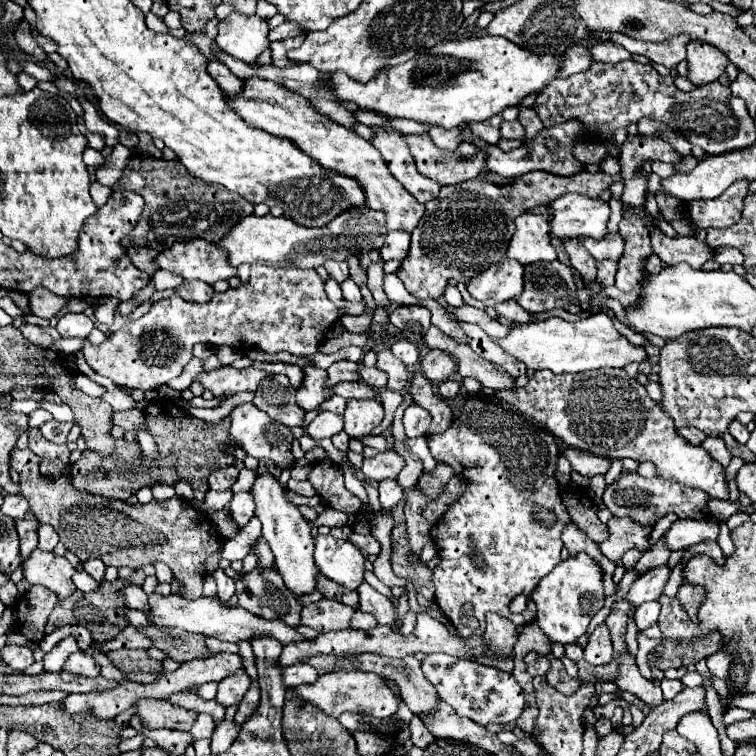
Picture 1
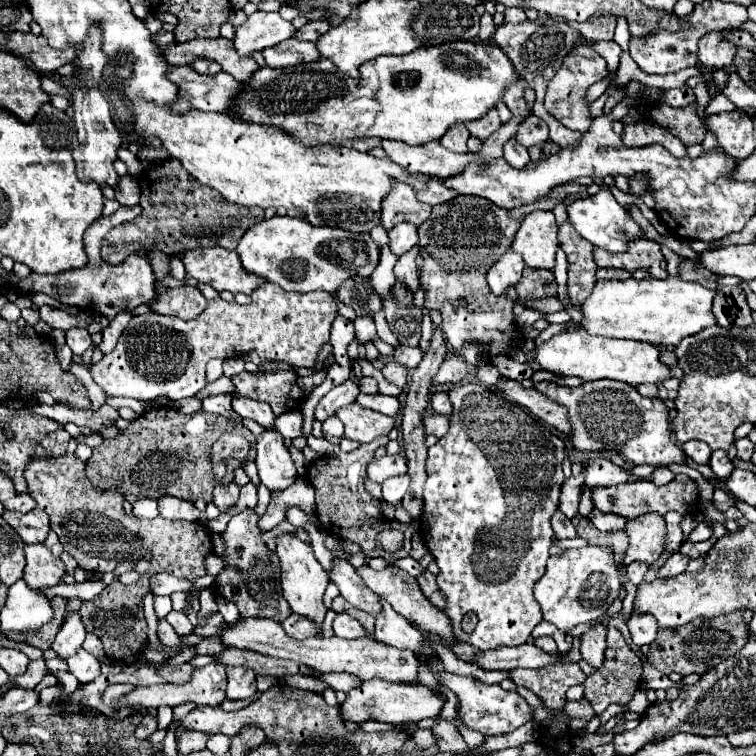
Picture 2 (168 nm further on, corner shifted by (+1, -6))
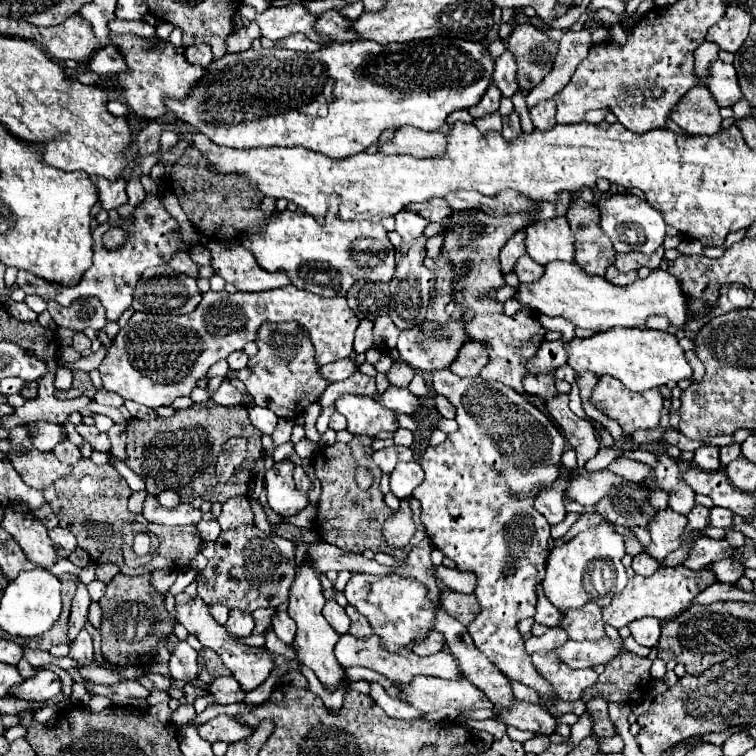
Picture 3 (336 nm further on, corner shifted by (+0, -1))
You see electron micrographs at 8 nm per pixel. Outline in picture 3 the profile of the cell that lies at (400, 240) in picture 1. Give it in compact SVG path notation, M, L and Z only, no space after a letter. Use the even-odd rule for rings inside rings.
M409 210L395 214L395 230L397 230L397 234L401 236L403 242L411 242L411 240L419 238L427 224L429 222L425 218L421 218L421 216L417 216L415 212L409 212Z

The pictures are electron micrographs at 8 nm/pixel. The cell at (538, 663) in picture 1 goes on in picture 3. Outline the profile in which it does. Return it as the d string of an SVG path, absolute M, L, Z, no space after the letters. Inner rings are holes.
M535 652L531 658L533 658L533 666L537 668L537 672L553 686L557 698L565 702L579 700L581 692L593 686L593 682L597 682L597 674L591 668L573 670L561 664L561 660L557 660L551 652Z

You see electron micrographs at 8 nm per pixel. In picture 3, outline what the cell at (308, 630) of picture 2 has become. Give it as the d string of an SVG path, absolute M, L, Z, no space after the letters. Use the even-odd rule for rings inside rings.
M285 610L275 612L275 616L273 616L271 624L273 624L273 632L277 634L277 638L279 638L281 642L291 644L291 642L295 640L295 634L297 634L297 624L295 624L295 620L293 620L293 618L291 618Z

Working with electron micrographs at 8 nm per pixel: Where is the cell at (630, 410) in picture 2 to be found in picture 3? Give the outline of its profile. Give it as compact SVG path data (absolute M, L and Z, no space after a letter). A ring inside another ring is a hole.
M601 376L597 380L589 402L595 408L603 408L605 416L615 420L623 428L623 434L627 438L631 438L631 434L637 430L655 430L659 426L659 418L663 410L663 396L659 394L657 388L647 390L647 392L631 392L617 378L611 378L611 376Z

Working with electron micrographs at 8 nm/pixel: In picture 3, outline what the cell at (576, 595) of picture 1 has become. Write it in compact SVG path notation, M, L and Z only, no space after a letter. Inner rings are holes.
M601 524L577 534L563 546L553 548L547 558L547 576L541 584L547 600L561 612L581 608L589 602L605 608L613 600L613 596L617 596L627 586L627 572L621 566L623 556L623 538L613 532L609 524Z

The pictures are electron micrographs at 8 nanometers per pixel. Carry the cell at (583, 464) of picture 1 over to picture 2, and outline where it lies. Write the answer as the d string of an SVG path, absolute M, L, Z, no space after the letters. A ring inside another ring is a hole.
M596 457L596 459L588 461L584 483L588 487L612 487L612 485L620 485L630 479L632 479L632 475L624 467L618 467L608 459Z

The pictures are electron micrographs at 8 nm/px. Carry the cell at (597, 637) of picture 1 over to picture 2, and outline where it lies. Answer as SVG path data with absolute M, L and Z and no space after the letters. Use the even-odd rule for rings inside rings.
M594 621L590 629L580 637L580 651L584 661L588 661L592 667L600 667L604 661L606 651L606 625L600 625L600 621Z

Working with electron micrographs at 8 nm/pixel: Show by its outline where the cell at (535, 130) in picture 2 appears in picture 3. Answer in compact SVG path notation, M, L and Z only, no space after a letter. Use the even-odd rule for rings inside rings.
M545 100L537 106L533 106L529 110L529 116L531 116L533 128L537 128L537 130L551 130L557 124L555 122L555 104L553 104L553 100Z

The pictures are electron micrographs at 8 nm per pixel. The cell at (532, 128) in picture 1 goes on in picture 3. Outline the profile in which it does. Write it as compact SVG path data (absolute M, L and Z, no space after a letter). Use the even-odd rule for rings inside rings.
M505 50L495 60L495 72L493 72L493 84L501 90L501 94L505 98L513 98L513 94L519 92L519 84L517 84L515 74L517 74L517 68L515 68L513 54L509 50Z

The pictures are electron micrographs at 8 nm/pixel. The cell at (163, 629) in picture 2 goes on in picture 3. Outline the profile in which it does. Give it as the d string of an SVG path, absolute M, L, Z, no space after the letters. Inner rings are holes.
M177 642L173 646L169 668L175 680L193 682L197 678L197 652L187 642Z

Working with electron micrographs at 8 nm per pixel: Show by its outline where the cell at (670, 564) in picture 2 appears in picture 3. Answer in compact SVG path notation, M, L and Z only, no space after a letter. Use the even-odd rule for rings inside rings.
M699 538L697 542L693 542L689 556L683 560L681 566L689 568L689 570L703 570L707 564L729 558L731 554L733 554L733 548L727 544L727 540Z

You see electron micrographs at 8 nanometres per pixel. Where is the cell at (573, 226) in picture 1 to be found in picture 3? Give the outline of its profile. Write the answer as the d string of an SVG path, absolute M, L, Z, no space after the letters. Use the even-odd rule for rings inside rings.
M615 192L609 198L601 198L595 204L595 210L599 212L599 228L605 232L605 236L613 242L613 248L617 252L643 252L643 254L651 254L653 250L657 250L657 246L663 244L665 238L665 220L663 216L649 208L649 204L645 204L645 200L633 196L633 194L621 194Z

